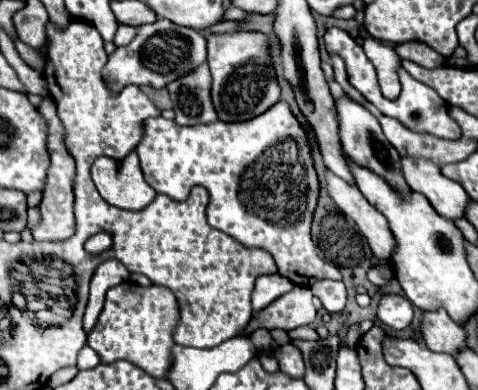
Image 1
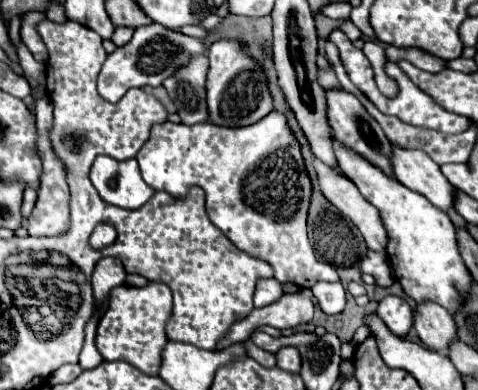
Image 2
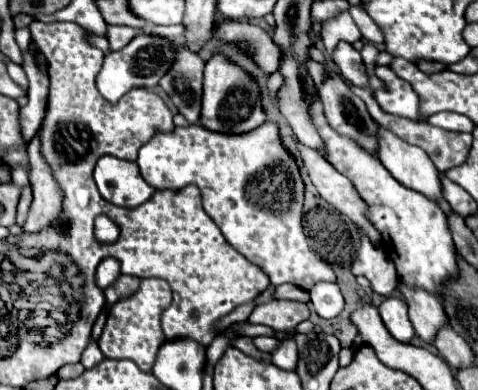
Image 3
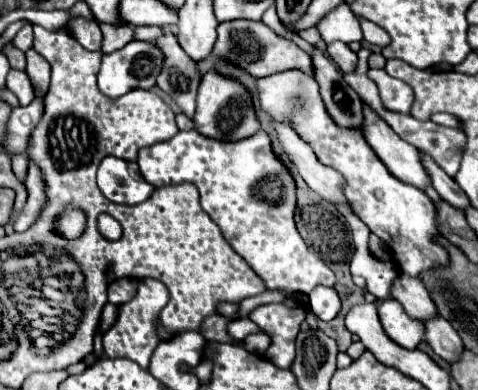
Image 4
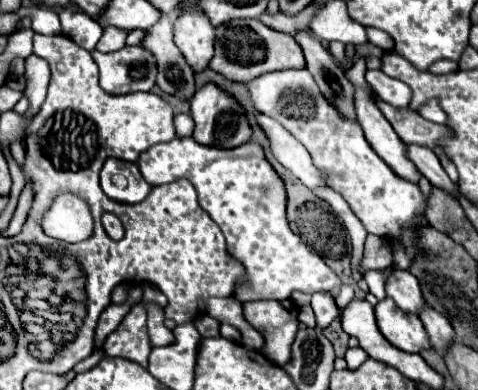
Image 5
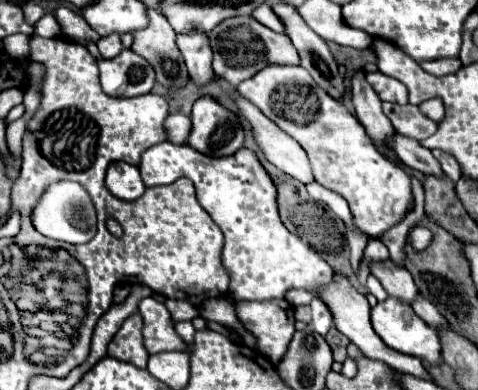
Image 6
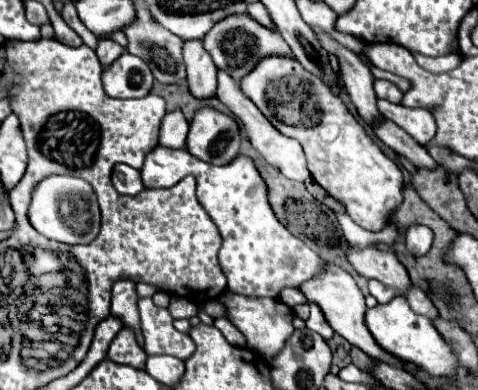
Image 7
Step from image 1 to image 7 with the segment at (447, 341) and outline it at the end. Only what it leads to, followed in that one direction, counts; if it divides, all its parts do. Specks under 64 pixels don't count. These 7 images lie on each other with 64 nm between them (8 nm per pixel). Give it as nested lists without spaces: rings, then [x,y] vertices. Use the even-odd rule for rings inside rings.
[[[368,246],[364,250],[348,248],[348,260],[360,276],[376,278],[378,282],[398,290],[400,294],[408,294],[412,286],[406,268],[400,264],[394,252],[382,252],[376,246]]]

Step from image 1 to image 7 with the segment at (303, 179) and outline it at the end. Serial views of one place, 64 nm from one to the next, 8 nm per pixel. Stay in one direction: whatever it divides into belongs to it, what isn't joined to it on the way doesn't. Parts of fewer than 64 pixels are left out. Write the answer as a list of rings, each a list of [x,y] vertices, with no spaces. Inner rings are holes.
[[[156,146],[152,152],[146,154],[146,162],[142,166],[142,182],[146,188],[170,188],[176,182],[180,182],[186,176],[196,178],[196,196],[198,202],[204,206],[212,222],[218,226],[222,234],[222,248],[220,248],[220,266],[222,272],[228,278],[228,290],[234,294],[242,294],[248,298],[278,298],[278,294],[292,286],[298,288],[306,280],[318,276],[324,272],[324,262],[316,252],[312,252],[308,246],[304,246],[302,240],[292,236],[276,218],[272,212],[272,206],[268,204],[268,188],[264,184],[264,178],[256,170],[256,164],[252,164],[252,158],[248,156],[236,156],[232,162],[224,166],[214,166],[208,164],[196,156],[192,156],[186,148],[166,148],[166,146]]]

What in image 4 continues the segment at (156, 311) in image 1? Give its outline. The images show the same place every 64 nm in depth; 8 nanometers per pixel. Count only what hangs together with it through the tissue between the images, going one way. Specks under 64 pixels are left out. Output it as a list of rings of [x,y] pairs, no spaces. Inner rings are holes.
[[[154,278],[140,280],[138,294],[130,302],[118,306],[116,322],[102,336],[104,354],[108,358],[128,358],[128,360],[134,360],[140,368],[146,370],[148,364],[150,364],[152,352],[160,344],[160,336],[156,332],[156,320],[158,320],[160,310],[168,304],[168,300],[170,300],[168,288],[160,280],[154,280]]]

